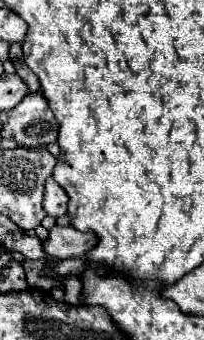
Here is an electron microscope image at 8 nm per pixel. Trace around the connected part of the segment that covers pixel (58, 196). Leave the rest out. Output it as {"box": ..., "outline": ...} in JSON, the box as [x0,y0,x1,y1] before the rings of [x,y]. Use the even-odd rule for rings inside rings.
{"box":[43,177,69,217],"outline":[[[49,177],[45,181],[45,201],[43,207],[51,217],[61,217],[63,213],[67,213],[67,201],[69,197],[65,195],[65,191],[61,191],[61,185]]]}

